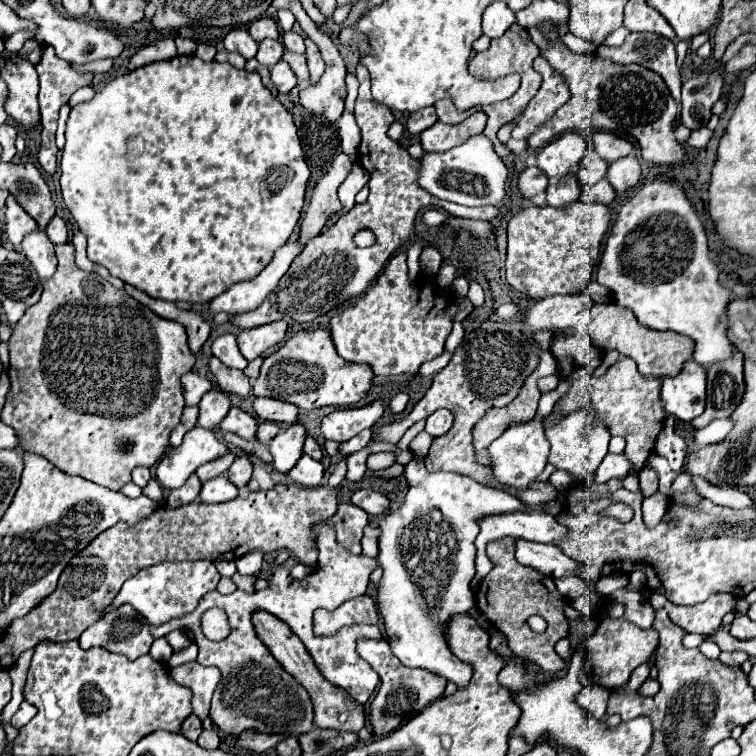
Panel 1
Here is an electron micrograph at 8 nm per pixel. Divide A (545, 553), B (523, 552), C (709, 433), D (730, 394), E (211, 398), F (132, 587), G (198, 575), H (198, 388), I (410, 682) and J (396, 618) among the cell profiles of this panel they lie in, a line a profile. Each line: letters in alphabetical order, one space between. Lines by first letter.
A B
C
D
E
F G
H
I
J

